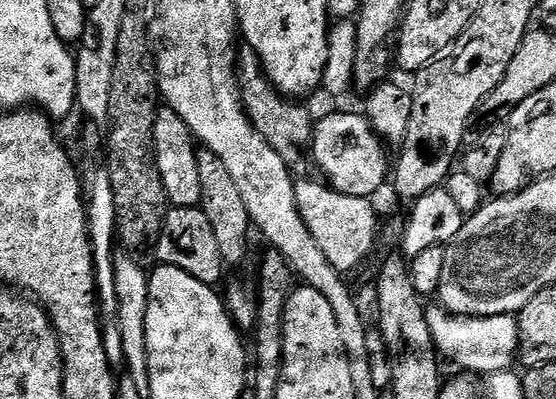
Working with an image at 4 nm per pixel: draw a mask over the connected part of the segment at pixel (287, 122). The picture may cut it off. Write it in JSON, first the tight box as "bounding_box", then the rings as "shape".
{"bounding_box":[235,44,313,176],"shape":[[[243,44],[238,47],[235,59],[235,81],[239,83],[239,98],[243,101],[243,110],[247,113],[247,119],[261,132],[265,144],[285,160],[288,170],[295,176],[307,176],[312,173],[313,159],[311,157],[311,136],[313,133],[313,117],[303,107],[304,103],[292,100],[279,93],[267,79],[263,71],[261,60],[253,48]]]}

